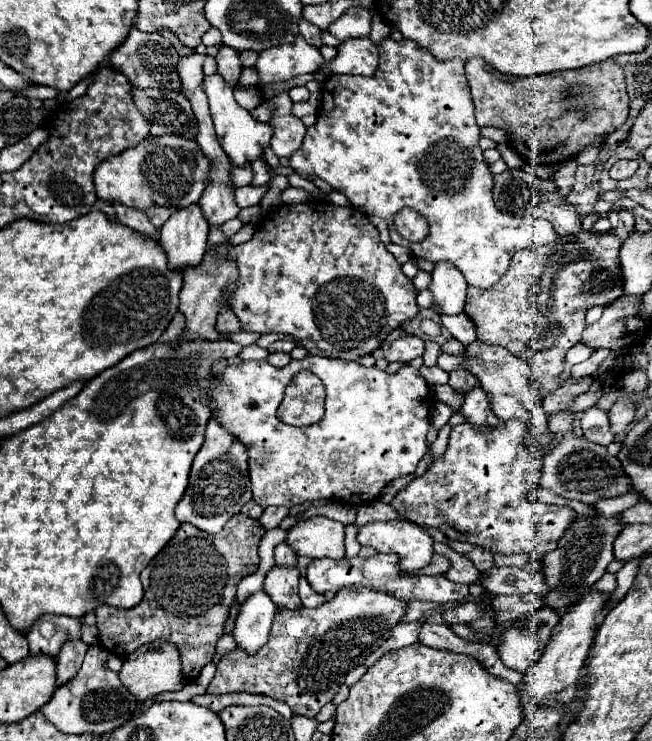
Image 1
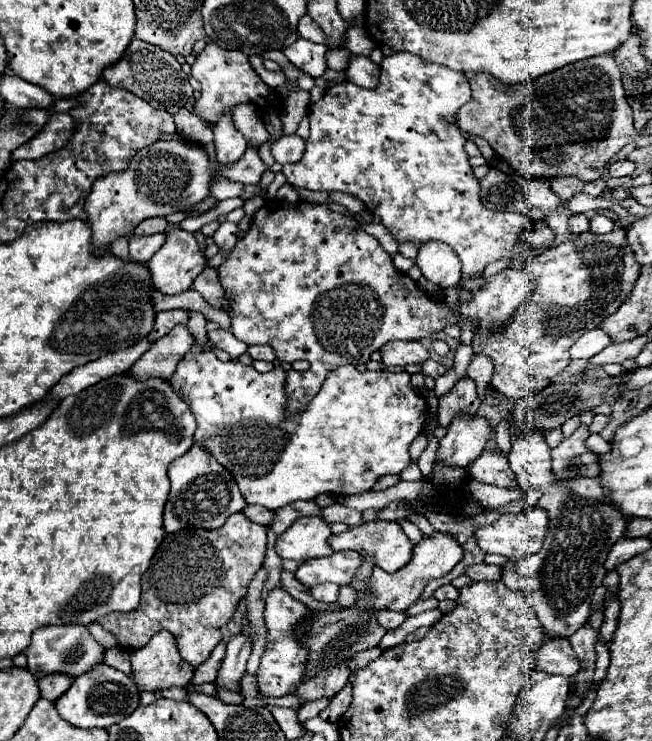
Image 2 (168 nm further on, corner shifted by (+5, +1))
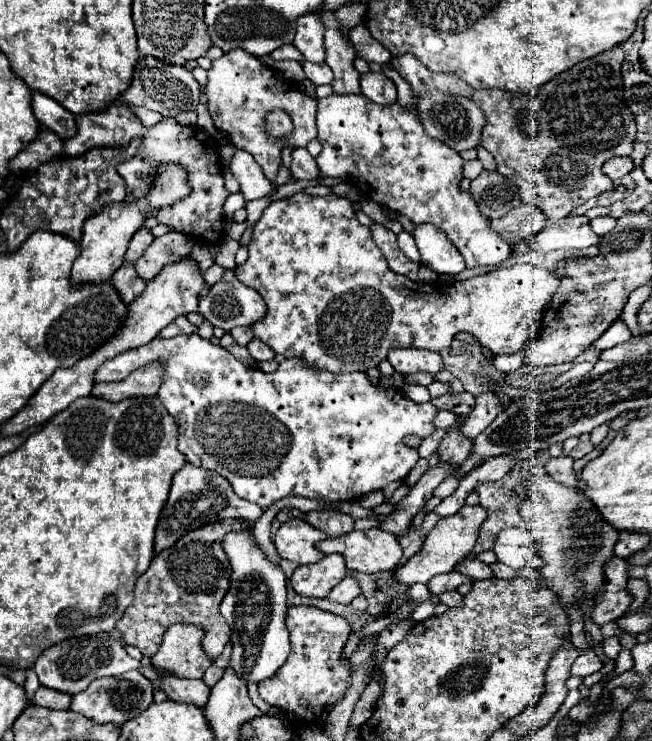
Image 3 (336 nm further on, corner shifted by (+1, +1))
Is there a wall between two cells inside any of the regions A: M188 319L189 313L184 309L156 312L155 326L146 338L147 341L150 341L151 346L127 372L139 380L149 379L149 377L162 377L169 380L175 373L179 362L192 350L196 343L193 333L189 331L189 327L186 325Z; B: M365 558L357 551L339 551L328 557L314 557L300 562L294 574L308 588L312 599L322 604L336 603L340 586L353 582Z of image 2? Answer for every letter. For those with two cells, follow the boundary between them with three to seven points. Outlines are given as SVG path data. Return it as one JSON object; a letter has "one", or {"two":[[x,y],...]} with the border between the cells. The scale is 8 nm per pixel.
{"A":{"two":[[185,324],[178,323],[151,344]]},"B":{"two":[[339,586],[335,583],[324,582],[308,588]]}}

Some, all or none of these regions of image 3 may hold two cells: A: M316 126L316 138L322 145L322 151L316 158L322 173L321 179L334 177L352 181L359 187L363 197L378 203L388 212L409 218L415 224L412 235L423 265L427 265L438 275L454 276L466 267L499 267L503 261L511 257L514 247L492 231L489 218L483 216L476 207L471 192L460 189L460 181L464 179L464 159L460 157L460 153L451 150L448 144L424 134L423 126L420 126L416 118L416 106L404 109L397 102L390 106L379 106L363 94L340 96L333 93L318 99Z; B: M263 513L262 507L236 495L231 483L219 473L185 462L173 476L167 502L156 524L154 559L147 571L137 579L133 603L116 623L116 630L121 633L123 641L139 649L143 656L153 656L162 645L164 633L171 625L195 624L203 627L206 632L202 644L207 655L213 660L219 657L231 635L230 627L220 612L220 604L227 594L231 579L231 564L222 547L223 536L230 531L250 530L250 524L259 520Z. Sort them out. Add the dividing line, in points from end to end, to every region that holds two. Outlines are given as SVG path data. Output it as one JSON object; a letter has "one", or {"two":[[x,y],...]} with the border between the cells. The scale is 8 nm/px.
{"A":{"two":[[415,225],[425,221],[436,225],[462,256],[466,266]]},"B":{"two":[[249,524],[239,518],[203,524],[154,556]]}}

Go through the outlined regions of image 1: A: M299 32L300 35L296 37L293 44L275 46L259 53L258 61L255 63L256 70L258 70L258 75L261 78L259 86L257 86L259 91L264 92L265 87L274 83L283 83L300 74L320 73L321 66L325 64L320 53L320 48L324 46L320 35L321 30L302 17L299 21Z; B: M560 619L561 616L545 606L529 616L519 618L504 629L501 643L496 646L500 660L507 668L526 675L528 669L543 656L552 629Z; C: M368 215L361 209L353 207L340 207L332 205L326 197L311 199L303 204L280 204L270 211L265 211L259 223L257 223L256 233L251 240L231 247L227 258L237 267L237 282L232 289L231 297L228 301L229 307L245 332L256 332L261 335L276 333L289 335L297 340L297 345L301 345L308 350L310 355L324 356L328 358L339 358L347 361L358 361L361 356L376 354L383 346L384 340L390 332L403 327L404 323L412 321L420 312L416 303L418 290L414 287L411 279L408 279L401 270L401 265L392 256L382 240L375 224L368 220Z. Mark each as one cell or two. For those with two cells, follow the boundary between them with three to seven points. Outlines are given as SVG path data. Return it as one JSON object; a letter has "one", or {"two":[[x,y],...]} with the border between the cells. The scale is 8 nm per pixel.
{"A":{"two":[[300,35],[310,43],[319,49]]},"B":"one","C":"one"}

